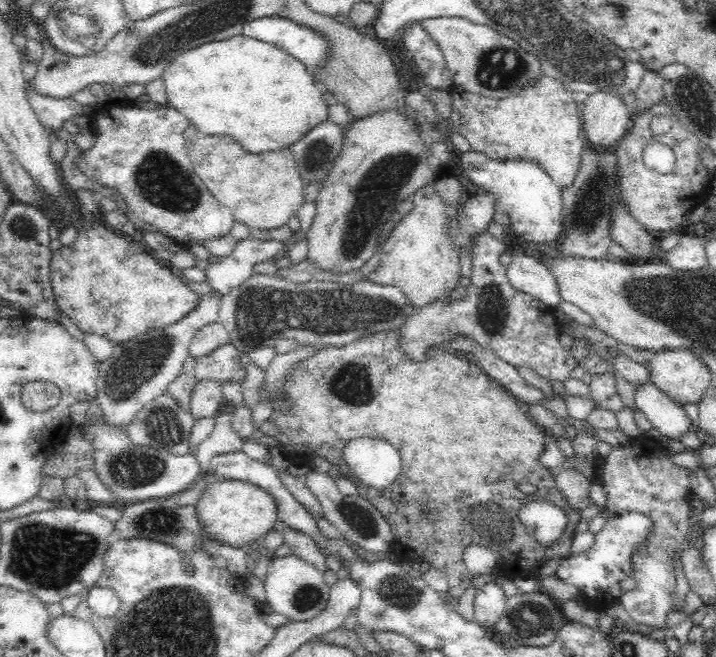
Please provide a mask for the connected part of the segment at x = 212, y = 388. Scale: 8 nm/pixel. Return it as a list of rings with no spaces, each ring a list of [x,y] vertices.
[[[199,380],[191,394],[191,413],[193,418],[214,417],[225,400],[222,393],[222,382],[219,380]]]

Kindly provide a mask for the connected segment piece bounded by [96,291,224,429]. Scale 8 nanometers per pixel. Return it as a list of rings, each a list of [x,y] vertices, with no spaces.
[[[216,291],[200,294],[198,304],[178,322],[164,328],[148,328],[130,340],[114,343],[110,358],[99,364],[96,383],[96,403],[102,411],[102,423],[126,429],[148,402],[164,394],[166,386],[180,374],[184,360],[189,357],[188,346],[196,331],[205,324],[219,320],[219,308],[223,298]]]

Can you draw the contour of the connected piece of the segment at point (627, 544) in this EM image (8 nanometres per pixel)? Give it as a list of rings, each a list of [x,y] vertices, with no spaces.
[[[626,512],[610,516],[602,530],[594,535],[594,543],[586,552],[569,556],[560,562],[555,573],[568,584],[578,586],[580,598],[585,609],[606,611],[619,601],[620,584],[618,580],[633,572],[633,551],[640,549],[652,531],[649,518],[638,512]]]

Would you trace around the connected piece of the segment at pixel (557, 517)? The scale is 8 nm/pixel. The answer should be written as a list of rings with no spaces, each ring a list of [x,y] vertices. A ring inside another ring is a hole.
[[[534,500],[520,508],[520,521],[540,544],[549,546],[561,537],[567,525],[563,510],[546,500]]]

